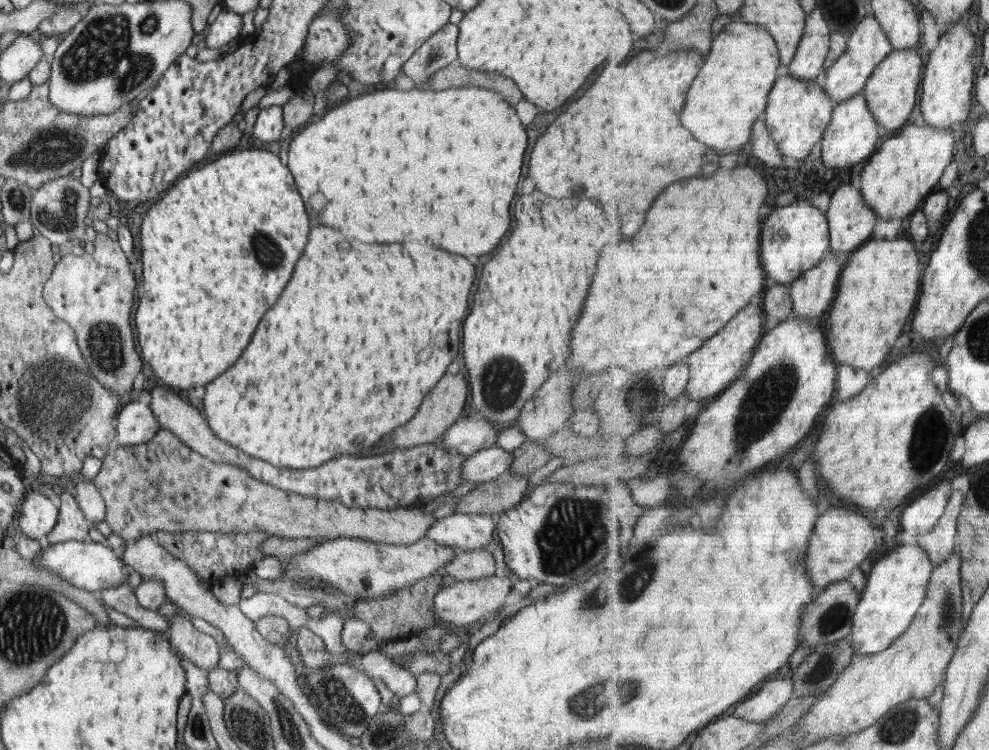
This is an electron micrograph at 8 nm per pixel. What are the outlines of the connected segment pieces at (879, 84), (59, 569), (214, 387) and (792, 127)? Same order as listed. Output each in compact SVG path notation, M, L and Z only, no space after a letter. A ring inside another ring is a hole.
M919 47L896 49L882 63L874 77L870 80L865 95L868 97L870 109L888 132L898 133L898 130L912 122L912 116L917 116L916 106L920 106L920 88L923 88L926 78L926 62L919 52Z
M89 539L83 542L69 541L54 546L45 545L40 558L34 560L32 564L54 571L63 583L70 583L74 587L95 593L126 585L128 579L124 576L126 565L122 561L122 556L118 552L113 552L110 547Z
M326 226L312 228L304 254L296 264L294 276L290 278L286 290L280 294L278 302L264 314L252 342L248 344L248 348L240 356L240 360L206 386L203 404L207 424L218 438L229 442L232 446L238 446L246 454L250 454L254 458L262 458L262 460L270 462L272 466L286 466L290 469L316 468L336 456L344 456L344 454L355 456L354 452L370 448L382 436L390 434L394 428L412 420L412 416L418 412L424 396L436 386L436 382L448 370L448 364L456 358L456 354L460 350L460 326L468 312L468 298L470 298L470 290L474 286L474 280L476 280L474 266L464 256L458 256L458 254L446 254L444 250L430 248L426 244L420 244L420 246L416 246L416 244L414 246L362 244L358 240L346 238L342 232L338 232L334 228L326 228ZM398 254L424 254L424 256L428 256L428 260L434 260L434 266L424 264L426 270L422 272L422 276L418 276L418 270L414 268L414 264L416 264L414 260L418 260L418 258L406 258L406 260L402 258L400 260L402 266L400 266ZM398 270L404 272L404 276L400 276L402 280L398 280Z
M785 71L774 87L764 119L780 145L782 154L803 161L814 152L816 144L824 140L838 106L839 102L830 96L819 80L798 79Z

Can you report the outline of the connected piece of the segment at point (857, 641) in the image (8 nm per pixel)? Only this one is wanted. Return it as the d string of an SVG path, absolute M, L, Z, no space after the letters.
M920 544L902 545L882 559L869 575L869 585L855 614L852 641L858 653L876 654L888 650L917 620L929 598L937 570L930 552Z

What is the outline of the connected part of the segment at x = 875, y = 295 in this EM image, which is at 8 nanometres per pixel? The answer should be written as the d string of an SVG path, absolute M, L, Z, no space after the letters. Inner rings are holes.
M878 239L856 250L852 264L843 270L838 299L825 331L829 348L839 362L879 372L896 348L922 296L922 260L916 246L906 240Z

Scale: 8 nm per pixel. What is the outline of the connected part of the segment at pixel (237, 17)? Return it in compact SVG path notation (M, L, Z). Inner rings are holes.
M222 11L206 30L206 46L220 48L231 43L242 32L242 15L234 11Z

